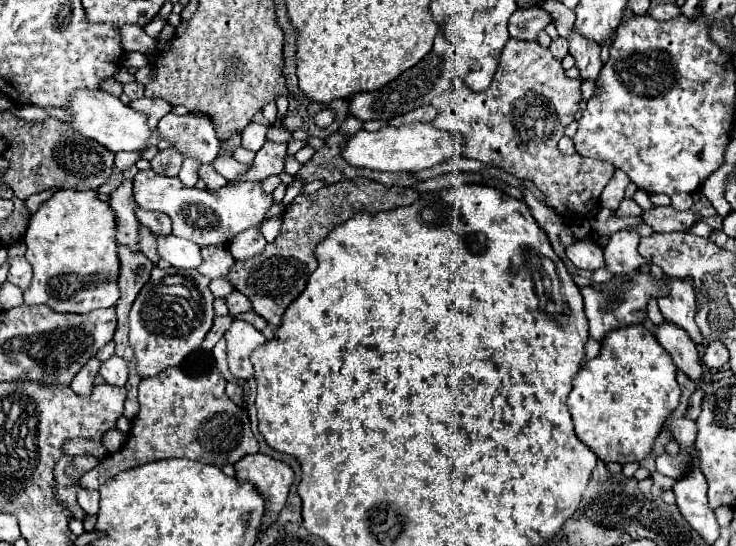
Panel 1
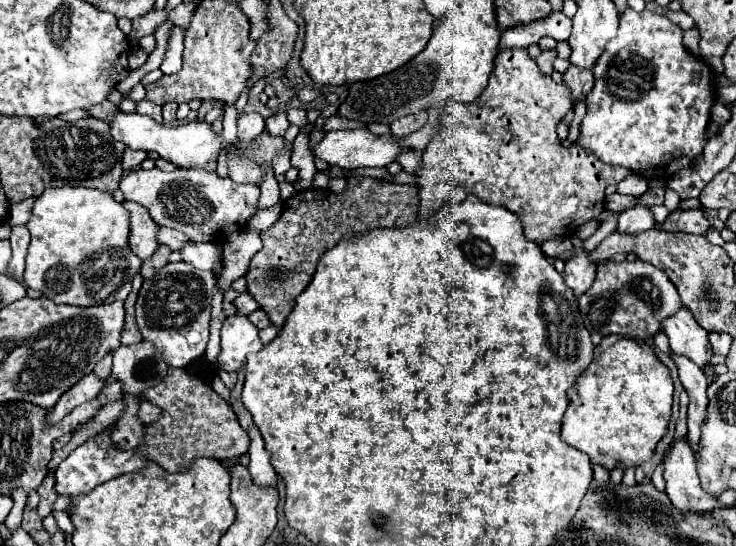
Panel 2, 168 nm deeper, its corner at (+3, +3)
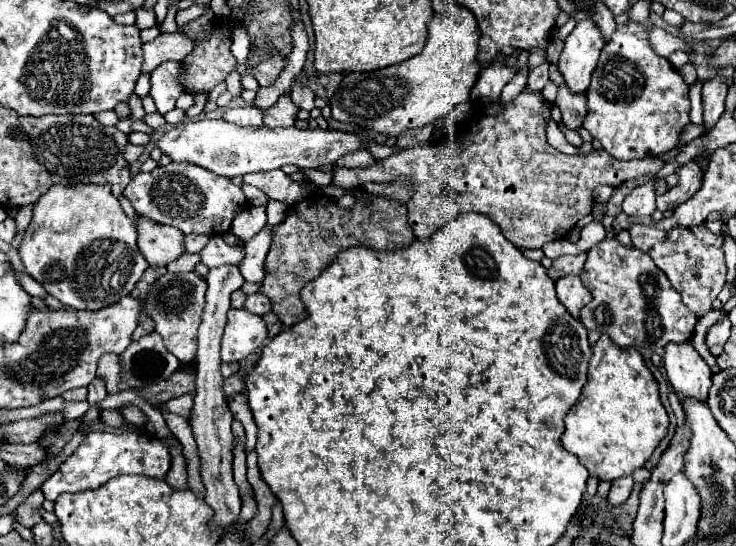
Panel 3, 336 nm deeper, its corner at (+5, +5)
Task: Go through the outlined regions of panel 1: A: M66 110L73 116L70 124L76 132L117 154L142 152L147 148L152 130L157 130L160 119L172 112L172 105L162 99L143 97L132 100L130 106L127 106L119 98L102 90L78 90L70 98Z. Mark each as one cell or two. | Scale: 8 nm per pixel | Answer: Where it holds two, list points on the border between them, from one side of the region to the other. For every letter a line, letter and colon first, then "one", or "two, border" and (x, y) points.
A: two, border (130, 105), (147, 118), (148, 126), (152, 129)

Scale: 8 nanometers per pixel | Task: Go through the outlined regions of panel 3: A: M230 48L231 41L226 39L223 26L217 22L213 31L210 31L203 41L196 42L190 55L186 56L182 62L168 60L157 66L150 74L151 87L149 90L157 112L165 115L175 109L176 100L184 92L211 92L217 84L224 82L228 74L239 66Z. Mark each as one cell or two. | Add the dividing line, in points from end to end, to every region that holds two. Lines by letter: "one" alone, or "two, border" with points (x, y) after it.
A: two, border (181, 62), (180, 84), (185, 91)

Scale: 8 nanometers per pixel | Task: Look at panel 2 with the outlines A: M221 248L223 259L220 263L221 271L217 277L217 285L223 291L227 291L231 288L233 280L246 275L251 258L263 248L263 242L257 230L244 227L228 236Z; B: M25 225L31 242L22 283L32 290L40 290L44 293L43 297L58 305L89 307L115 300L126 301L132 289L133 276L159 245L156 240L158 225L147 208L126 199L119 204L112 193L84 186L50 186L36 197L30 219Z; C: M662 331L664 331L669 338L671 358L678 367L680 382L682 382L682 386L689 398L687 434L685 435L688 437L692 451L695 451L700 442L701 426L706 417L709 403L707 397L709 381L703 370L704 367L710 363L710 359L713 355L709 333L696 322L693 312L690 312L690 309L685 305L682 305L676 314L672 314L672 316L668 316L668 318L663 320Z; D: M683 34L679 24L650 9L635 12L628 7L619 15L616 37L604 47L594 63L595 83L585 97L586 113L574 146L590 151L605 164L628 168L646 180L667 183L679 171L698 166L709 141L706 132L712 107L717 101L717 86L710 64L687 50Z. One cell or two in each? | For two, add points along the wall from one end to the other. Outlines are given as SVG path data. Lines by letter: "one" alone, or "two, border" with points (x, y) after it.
A: one
B: two, border (121, 203), (128, 213), (127, 246), (143, 260)
C: two, border (671, 352), (682, 353), (703, 368)
D: one

